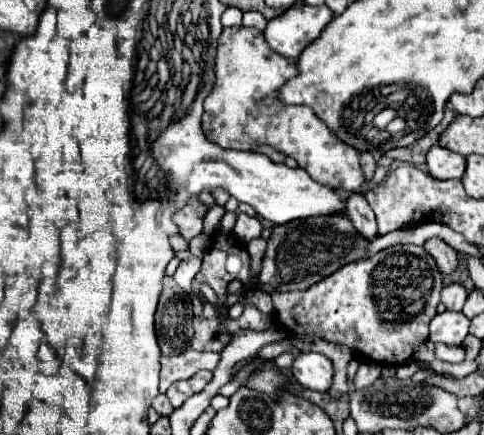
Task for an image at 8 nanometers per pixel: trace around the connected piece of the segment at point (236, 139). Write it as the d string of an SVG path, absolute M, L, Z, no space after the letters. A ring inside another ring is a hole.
M244 25L224 29L216 51L216 83L204 101L202 128L207 138L238 151L264 143L272 145L284 155L294 157L314 181L330 189L358 191L366 181L358 151L338 141L310 107L290 107L276 99L276 89L294 75L296 65L268 49L262 31Z

